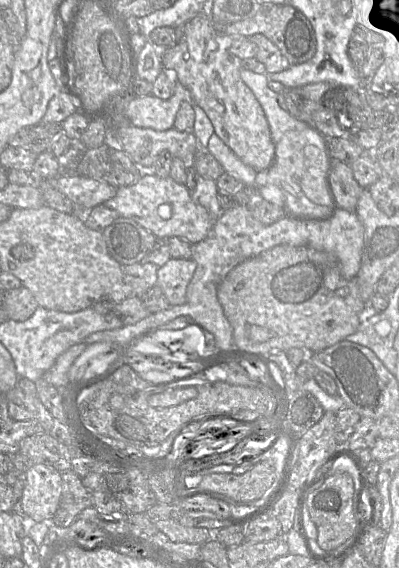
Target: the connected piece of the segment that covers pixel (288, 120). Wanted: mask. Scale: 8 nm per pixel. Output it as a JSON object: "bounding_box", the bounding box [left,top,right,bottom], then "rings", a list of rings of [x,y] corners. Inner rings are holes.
{"bounding_box":[193,69,335,220],"rings":[[[241,69],[240,77],[262,106],[268,121],[271,138],[276,145],[273,163],[269,168],[260,172],[243,163],[215,134],[214,127],[204,110],[193,103],[195,111],[193,133],[201,145],[201,151],[207,151],[214,156],[225,173],[241,181],[244,185],[259,188],[264,199],[283,206],[288,215],[314,220],[329,218],[334,212],[335,202],[328,181],[332,160],[328,153],[327,138],[310,127],[310,123],[296,119],[279,105],[278,93],[273,92],[268,87],[269,78],[267,74],[258,74]]]}

